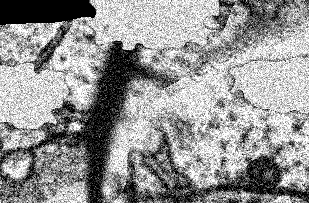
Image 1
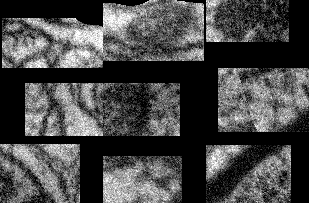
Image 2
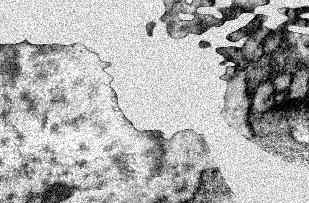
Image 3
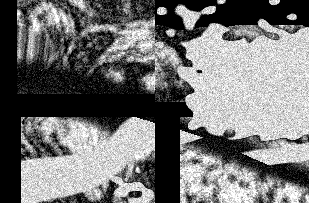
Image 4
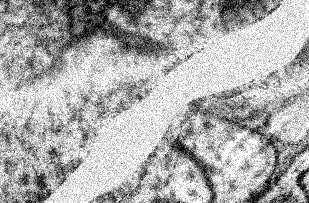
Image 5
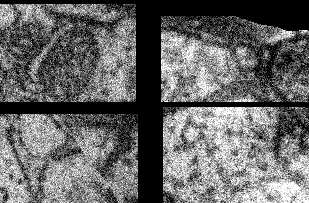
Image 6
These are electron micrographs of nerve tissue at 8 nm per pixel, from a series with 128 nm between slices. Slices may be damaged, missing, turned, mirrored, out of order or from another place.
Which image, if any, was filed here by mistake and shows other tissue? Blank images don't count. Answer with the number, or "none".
none

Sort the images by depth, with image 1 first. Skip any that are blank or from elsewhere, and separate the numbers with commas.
1, 3, 4, 2, 5, 6

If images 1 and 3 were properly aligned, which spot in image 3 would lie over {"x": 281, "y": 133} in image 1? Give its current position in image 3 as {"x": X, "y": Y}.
{"x": 31, "y": 155}

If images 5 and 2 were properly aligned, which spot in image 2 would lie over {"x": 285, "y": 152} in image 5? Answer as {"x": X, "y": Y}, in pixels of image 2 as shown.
{"x": 65, "y": 189}

